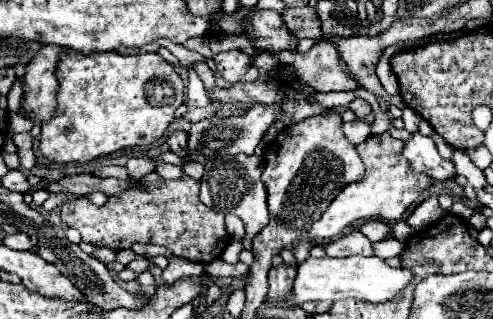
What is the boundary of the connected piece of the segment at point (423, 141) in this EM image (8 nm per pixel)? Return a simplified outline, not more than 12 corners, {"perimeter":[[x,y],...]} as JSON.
{"perimeter":[[414,133],[404,157],[414,171],[436,181],[456,177],[434,141]]}

